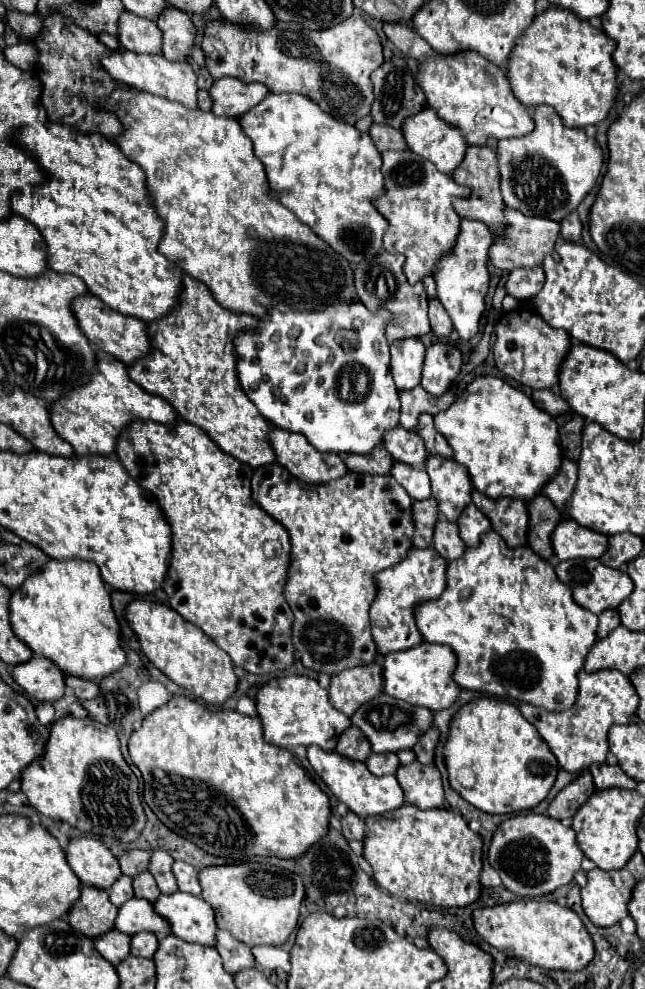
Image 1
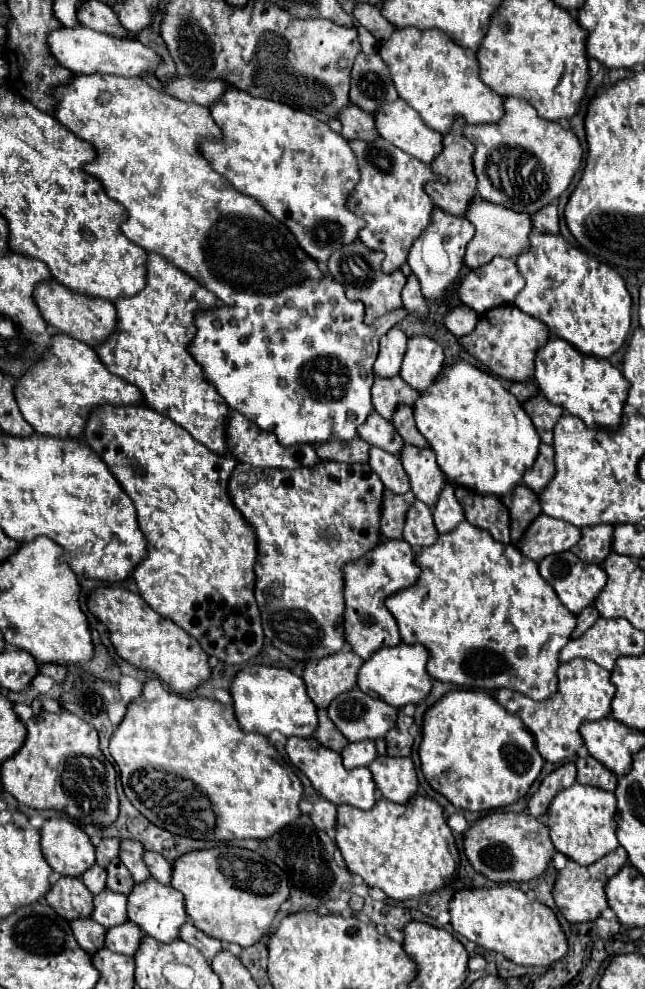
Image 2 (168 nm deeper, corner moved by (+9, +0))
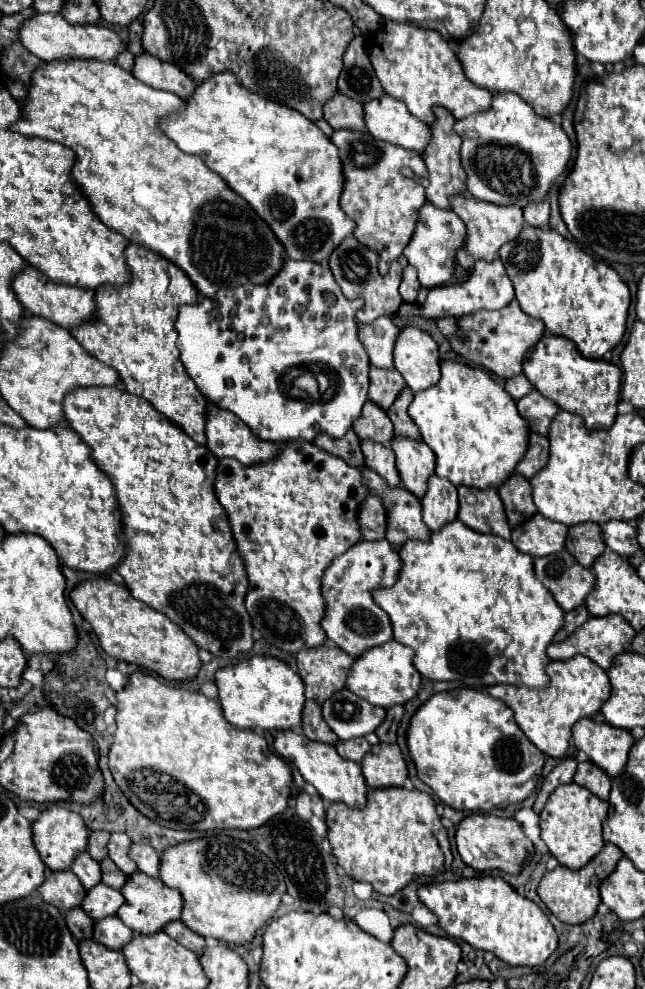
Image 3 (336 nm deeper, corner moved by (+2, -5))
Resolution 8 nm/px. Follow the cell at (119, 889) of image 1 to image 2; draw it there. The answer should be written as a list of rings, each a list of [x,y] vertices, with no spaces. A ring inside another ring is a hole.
[[[99,865],[91,867],[91,869],[83,875],[83,883],[85,883],[85,887],[87,887],[93,895],[99,895],[101,891],[107,889],[107,887],[105,887],[105,869],[99,867]]]

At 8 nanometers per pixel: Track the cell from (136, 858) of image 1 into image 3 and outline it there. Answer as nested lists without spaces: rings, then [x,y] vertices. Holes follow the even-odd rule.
[[[94,830],[88,834],[88,848],[86,852],[94,858],[94,860],[102,860],[108,856],[108,850],[106,850],[106,842],[108,842],[108,832],[104,830]]]

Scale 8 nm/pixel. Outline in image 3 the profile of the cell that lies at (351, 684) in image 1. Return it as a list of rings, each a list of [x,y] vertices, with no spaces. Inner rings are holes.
[[[322,644],[320,648],[298,652],[296,666],[306,686],[306,698],[322,704],[332,696],[332,692],[342,690],[352,662],[354,658],[340,652],[336,646]]]

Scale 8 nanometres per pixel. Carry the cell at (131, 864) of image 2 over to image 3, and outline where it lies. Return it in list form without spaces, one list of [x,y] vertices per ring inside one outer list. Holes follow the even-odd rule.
[[[112,832],[110,840],[108,840],[108,858],[124,872],[124,874],[132,874],[136,870],[134,860],[128,856],[128,848],[130,848],[132,840],[124,834],[124,832]]]

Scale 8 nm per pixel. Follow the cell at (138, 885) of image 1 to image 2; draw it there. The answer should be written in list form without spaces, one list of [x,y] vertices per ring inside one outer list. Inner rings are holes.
[[[115,859],[109,867],[107,867],[107,887],[115,893],[123,893],[123,895],[129,895],[129,891],[133,889],[133,877],[129,875],[129,869],[119,861]]]

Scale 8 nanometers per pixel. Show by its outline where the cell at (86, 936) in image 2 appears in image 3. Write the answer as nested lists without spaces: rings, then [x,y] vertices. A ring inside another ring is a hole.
[[[70,908],[66,912],[66,924],[72,932],[72,936],[76,940],[84,940],[84,938],[92,938],[92,930],[94,930],[94,920],[86,916],[86,912],[82,908]]]

